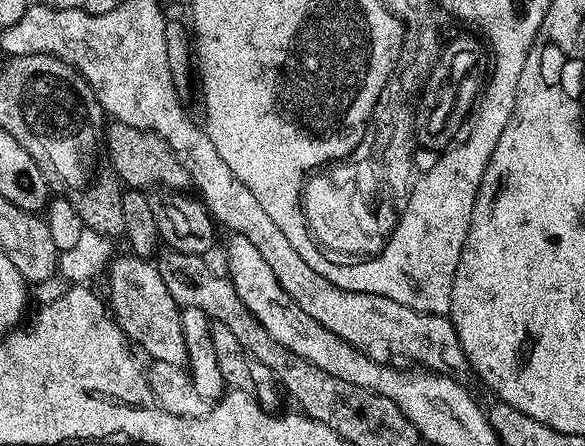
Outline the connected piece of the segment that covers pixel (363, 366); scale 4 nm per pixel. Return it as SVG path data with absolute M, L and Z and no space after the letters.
M231 232L229 236L226 241L226 257L230 260L228 277L240 299L250 309L252 316L266 328L268 335L288 351L312 362L320 370L335 375L342 382L364 387L386 397L386 385L392 376L391 370L386 370L383 362L366 356L361 349L340 340L320 322L308 316L280 287L272 267L268 267L264 255L260 255L258 248L244 235Z

